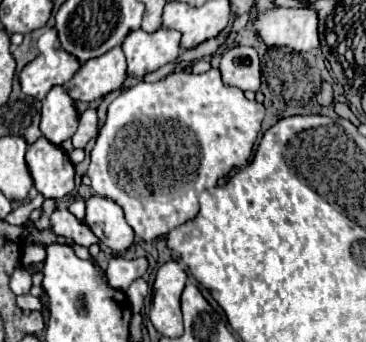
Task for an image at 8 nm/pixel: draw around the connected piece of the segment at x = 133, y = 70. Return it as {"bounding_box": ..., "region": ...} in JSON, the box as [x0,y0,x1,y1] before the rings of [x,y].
{"bounding_box":[122,27,180,79],"region":[[[164,27],[156,33],[146,33],[142,29],[132,31],[122,43],[128,61],[128,75],[140,79],[150,71],[172,63],[180,55],[180,37],[180,31]]]}

